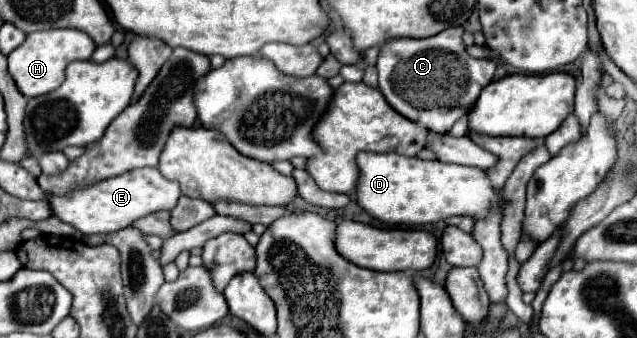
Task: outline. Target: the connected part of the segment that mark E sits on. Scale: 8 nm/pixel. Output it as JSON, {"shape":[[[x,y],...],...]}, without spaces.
{"shape":[[[153,167],[133,169],[123,175],[97,181],[93,185],[75,187],[67,195],[47,193],[47,201],[49,201],[49,207],[53,207],[53,215],[57,219],[73,225],[83,235],[113,233],[113,231],[129,227],[135,219],[145,217],[149,213],[155,213],[161,209],[171,211],[173,205],[177,205],[179,197],[181,197],[181,189],[179,189],[177,181],[165,179],[161,175],[161,171],[153,169]]]}

